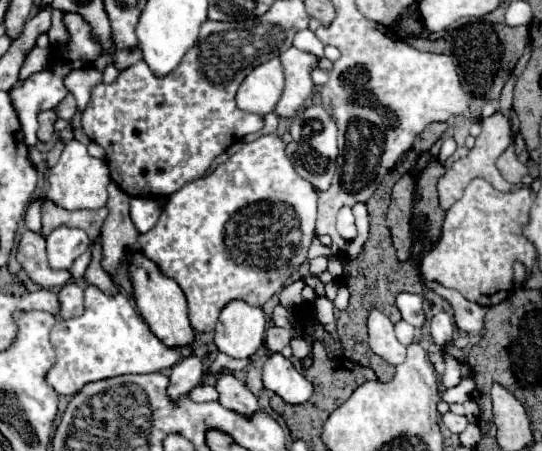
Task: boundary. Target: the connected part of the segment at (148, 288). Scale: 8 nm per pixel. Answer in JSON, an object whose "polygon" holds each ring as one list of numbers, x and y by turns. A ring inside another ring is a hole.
{"polygon":[[135,252,131,266,131,282,135,288,135,302,137,308,141,312,141,316,145,318,145,322,151,326,151,332,165,344,165,346,175,346,175,348,185,348,189,344,195,342,195,330,189,322,189,308,187,308,187,300,183,290,179,288,179,284,173,278,167,278,159,272,159,268,145,258,143,254]]}

